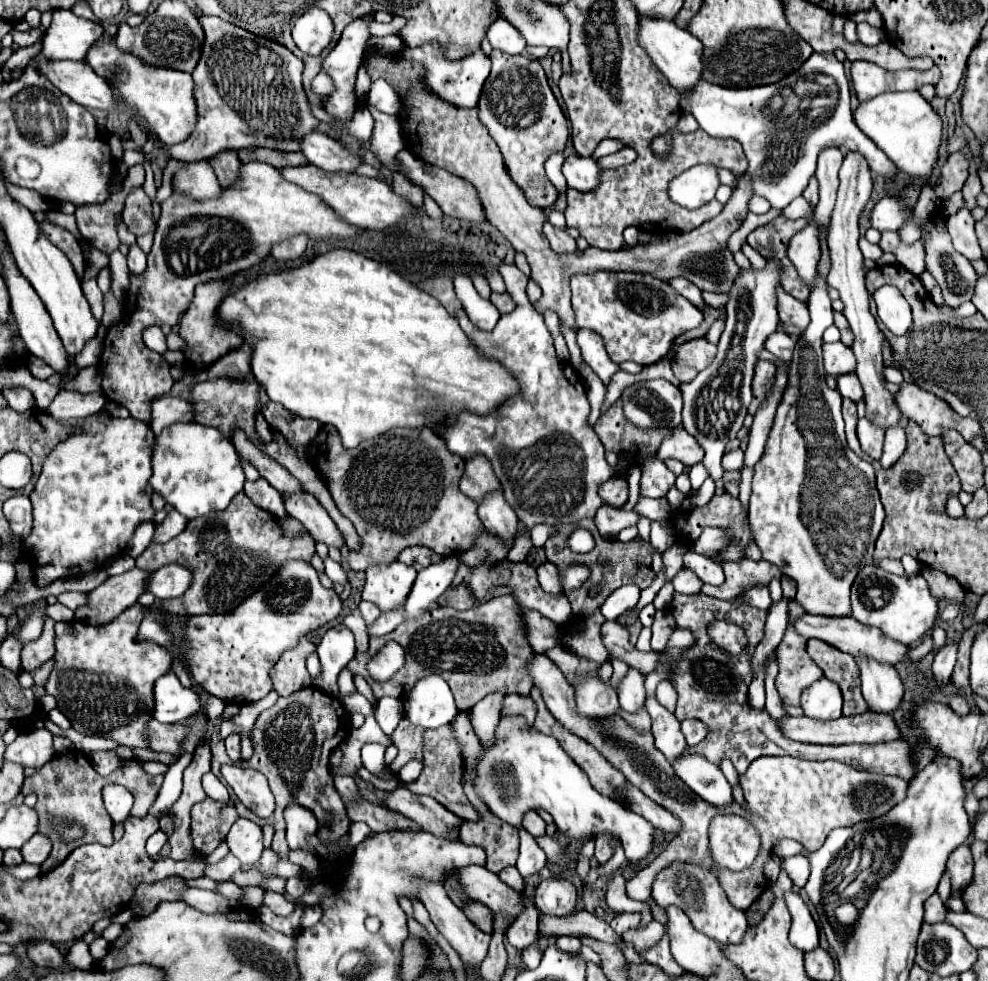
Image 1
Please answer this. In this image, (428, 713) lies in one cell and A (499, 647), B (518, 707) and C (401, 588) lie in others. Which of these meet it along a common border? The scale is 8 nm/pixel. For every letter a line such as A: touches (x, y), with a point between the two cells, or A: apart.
A: touches (443, 680)
B: apart
C: apart

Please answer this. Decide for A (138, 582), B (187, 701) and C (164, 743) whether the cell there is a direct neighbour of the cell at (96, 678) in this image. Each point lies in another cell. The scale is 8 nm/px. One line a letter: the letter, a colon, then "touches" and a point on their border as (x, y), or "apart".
A: touches (106, 622)
B: touches (152, 692)
C: touches (146, 733)

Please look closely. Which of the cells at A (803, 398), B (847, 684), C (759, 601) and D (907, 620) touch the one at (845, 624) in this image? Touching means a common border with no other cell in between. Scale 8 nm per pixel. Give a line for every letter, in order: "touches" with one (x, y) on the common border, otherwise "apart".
A: touches (828, 615)
B: touches (831, 645)
C: apart
D: touches (879, 630)

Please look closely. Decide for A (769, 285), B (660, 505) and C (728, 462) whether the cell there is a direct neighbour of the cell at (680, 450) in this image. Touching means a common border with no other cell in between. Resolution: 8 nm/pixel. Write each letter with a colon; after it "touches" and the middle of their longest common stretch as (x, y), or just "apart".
A: touches (695, 440)
B: apart
C: apart

